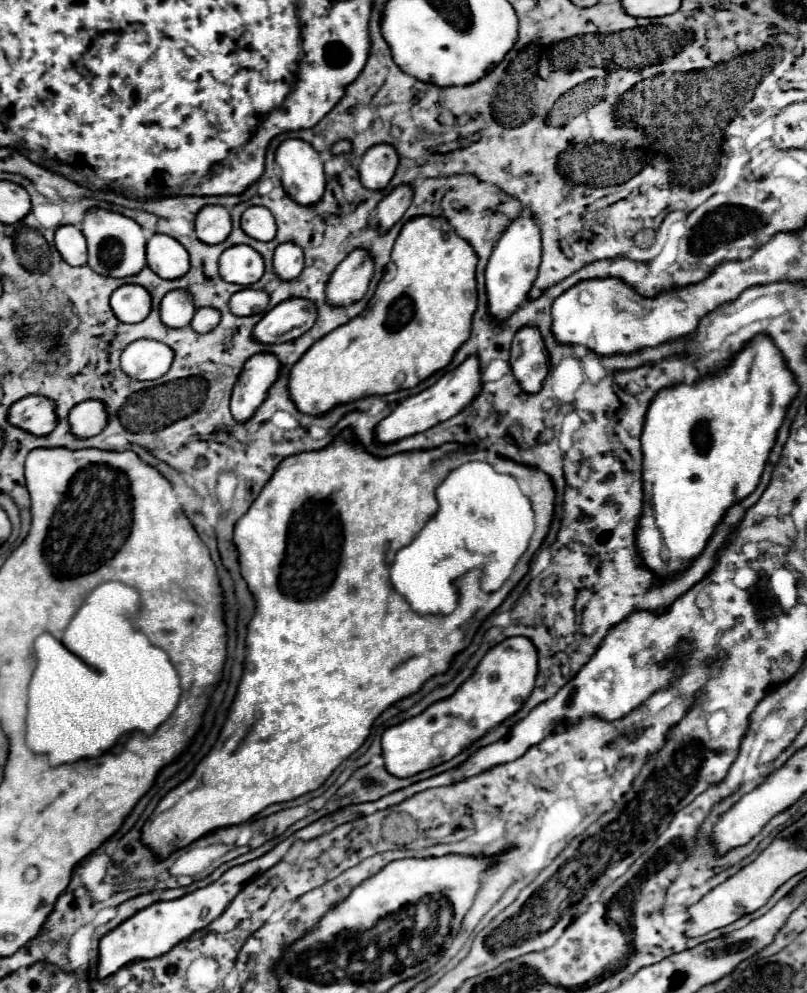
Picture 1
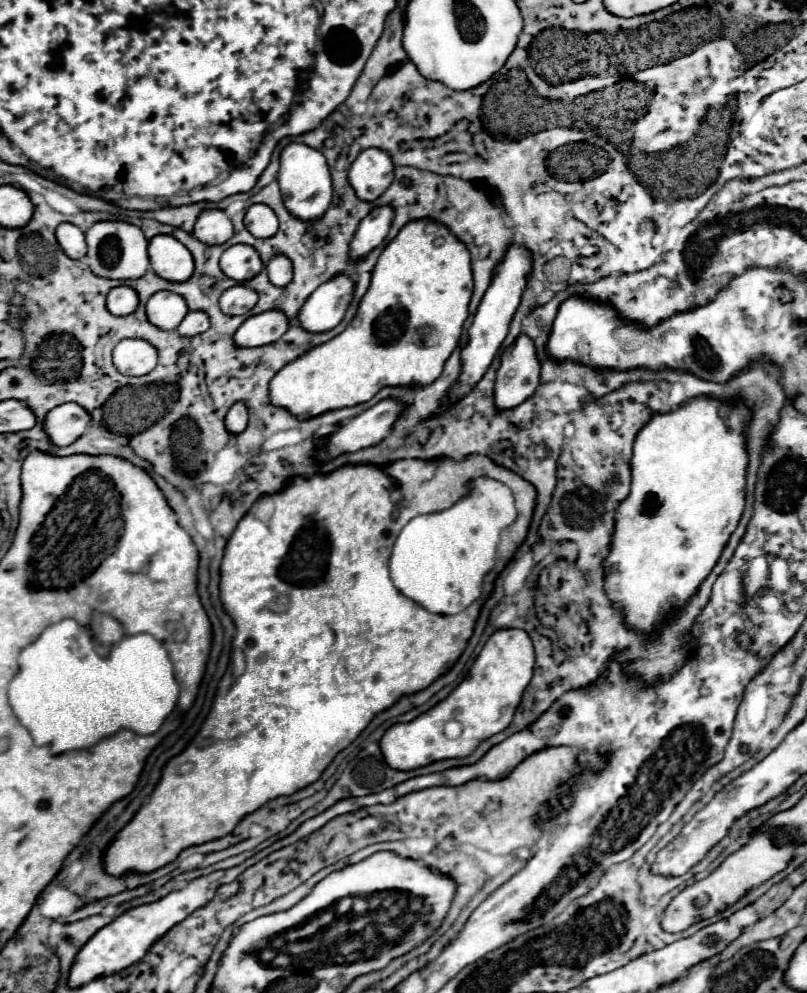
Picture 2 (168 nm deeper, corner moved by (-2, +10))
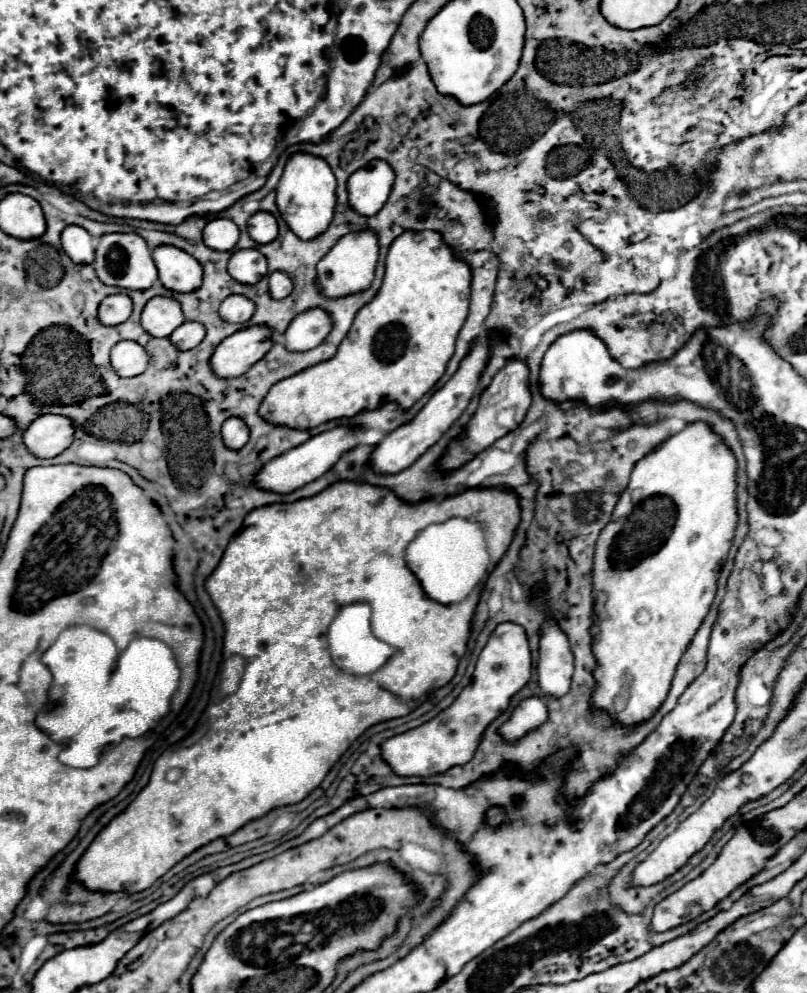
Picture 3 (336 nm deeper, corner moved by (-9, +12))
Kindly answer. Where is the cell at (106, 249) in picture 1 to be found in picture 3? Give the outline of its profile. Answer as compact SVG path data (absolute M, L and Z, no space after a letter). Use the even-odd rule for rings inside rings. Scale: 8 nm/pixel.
M106 233L96 247L94 271L106 285L118 285L124 289L148 289L158 281L158 271L152 259L152 249L138 233Z

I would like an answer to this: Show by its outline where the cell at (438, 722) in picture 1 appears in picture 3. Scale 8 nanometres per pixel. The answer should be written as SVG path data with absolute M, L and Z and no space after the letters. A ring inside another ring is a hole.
M500 623L476 661L472 685L466 685L456 701L432 721L384 741L384 761L396 771L396 775L420 777L444 773L454 765L468 763L476 753L476 743L480 743L486 727L510 707L510 699L530 681L530 675L532 655L524 629L516 623Z

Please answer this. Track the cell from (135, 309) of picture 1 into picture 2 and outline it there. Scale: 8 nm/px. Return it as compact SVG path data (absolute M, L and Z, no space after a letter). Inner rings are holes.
M127 285L111 289L107 295L107 309L117 317L133 313L133 309L137 309L137 293Z

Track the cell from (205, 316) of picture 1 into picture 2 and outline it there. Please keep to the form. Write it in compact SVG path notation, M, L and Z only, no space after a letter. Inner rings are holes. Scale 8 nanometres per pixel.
M189 311L175 331L177 331L177 335L181 335L181 337L195 337L195 335L205 333L207 329L209 329L209 317L207 317L205 313Z

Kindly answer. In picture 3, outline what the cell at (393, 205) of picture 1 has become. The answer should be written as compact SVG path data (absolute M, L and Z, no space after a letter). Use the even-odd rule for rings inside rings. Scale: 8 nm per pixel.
M356 231L344 235L328 255L318 263L318 285L324 289L328 297L342 297L350 293L358 293L370 287L374 279L374 267L378 261L378 235L374 231Z

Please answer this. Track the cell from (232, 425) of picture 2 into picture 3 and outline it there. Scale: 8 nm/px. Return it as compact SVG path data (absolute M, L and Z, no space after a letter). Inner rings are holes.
M232 417L232 419L226 419L224 425L222 425L224 443L230 449L242 449L246 445L246 441L248 441L248 435L250 435L248 425L242 419Z

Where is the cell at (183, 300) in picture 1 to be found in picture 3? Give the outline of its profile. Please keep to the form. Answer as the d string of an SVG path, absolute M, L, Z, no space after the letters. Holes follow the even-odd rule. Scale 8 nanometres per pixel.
M152 297L142 311L142 327L152 337L168 337L184 321L182 307L172 297Z

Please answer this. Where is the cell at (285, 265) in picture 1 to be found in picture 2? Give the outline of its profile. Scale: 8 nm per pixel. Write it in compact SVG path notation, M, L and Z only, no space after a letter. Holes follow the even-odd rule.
M273 257L273 261L269 261L269 265L265 269L267 269L269 281L275 287L285 287L293 277L293 265L287 257Z

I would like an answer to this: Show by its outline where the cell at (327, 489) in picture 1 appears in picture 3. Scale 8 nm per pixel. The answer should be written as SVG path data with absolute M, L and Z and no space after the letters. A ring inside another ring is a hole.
M334 483L332 487L326 487L324 491L320 491L320 495L308 497L308 499L298 499L296 503L274 503L268 507L258 507L254 511L250 511L244 519L242 529L232 537L232 541L228 543L224 557L220 561L220 565L214 569L214 573L210 575L210 579L206 581L206 591L210 593L214 605L220 611L220 617L224 621L224 653L231 657L232 655L242 655L248 659L246 663L246 671L242 675L240 687L236 693L224 697L218 703L210 704L199 718L199 722L207 721L210 723L208 733L194 745L185 747L185 739L182 740L177 748L170 749L166 753L162 753L162 757L156 761L150 783L140 791L140 795L128 805L128 809L124 813L120 813L118 817L114 817L92 841L92 845L86 849L86 853L80 857L74 879L82 881L88 889L92 891L144 891L148 887L152 887L152 883L156 879L160 879L168 869L172 869L178 861L182 861L186 855L190 855L192 851L196 851L198 847L220 839L220 837L228 837L232 833L236 833L242 825L246 825L252 819L264 817L270 809L274 807L282 807L282 805L290 805L290 803L298 803L302 801L310 791L314 791L324 777L328 775L328 771L334 767L334 763L346 753L346 749L372 725L386 721L386 719L394 719L394 717L402 717L408 715L416 703L422 703L430 693L434 693L436 689L444 687L456 673L458 661L460 657L466 653L466 645L472 633L472 617L474 617L474 609L478 605L480 593L484 589L484 585L478 585L466 601L462 603L454 603L454 605L440 605L430 601L428 597L422 595L420 585L416 581L416 577L408 571L406 563L404 563L404 551L408 547L408 543L414 539L414 535L418 533L420 527L426 527L430 523L444 523L450 517L472 517L482 521L486 527L486 539L488 539L488 551L492 555L490 565L496 565L504 551L508 551L510 543L512 543L512 535L520 523L520 499L512 489L496 489L496 487L482 487L482 489L466 489L458 495L450 495L448 499L424 499L420 503L400 503L400 499L396 499L394 491L388 491L388 487L368 487L368 483ZM352 603L370 603L372 607L372 633L378 639L388 641L388 645L396 647L396 653L374 673L370 675L350 675L344 673L340 667L334 665L328 645L324 643L324 635L330 627L330 623L336 617L336 607L342 609L346 605ZM172 767L180 767L184 773L178 781L170 783L164 779L166 771Z

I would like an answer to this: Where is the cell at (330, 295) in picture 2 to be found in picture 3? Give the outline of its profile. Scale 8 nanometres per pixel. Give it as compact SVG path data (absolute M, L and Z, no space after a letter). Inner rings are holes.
M312 307L312 311L302 311L292 319L290 327L284 333L284 345L290 351L308 351L320 345L328 331L332 331L332 319L324 307Z

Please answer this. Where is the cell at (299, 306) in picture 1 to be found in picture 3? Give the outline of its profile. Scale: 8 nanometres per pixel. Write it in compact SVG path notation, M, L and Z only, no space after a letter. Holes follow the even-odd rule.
M252 325L226 337L212 355L212 369L218 377L244 375L272 347L272 329Z

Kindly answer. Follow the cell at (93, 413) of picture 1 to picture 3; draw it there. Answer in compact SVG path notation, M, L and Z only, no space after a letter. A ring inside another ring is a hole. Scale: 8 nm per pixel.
M42 415L24 431L24 443L36 457L56 457L74 441L76 427L64 415Z

